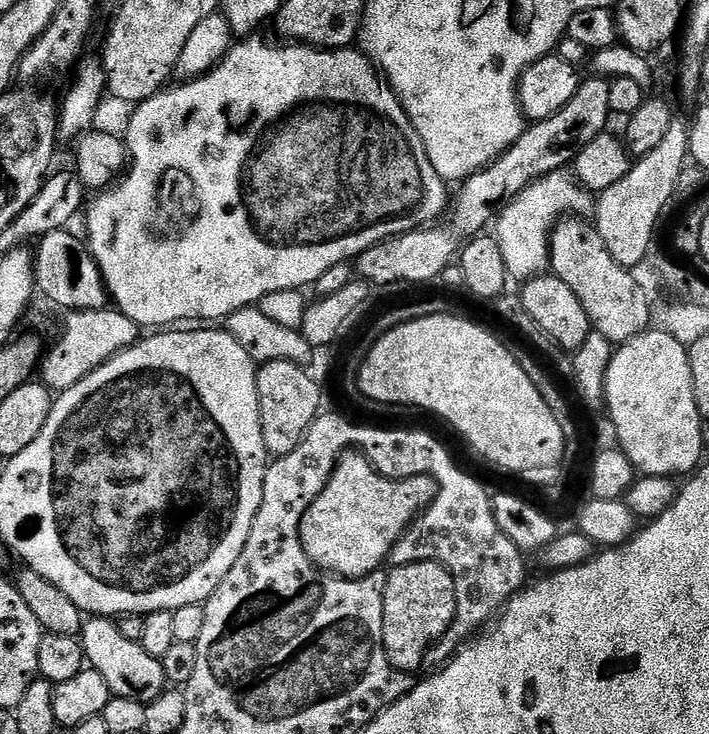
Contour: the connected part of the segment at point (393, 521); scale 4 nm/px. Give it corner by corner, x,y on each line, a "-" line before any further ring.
358,450
345,451
339,462
336,464
335,472
331,476
330,482
327,483
326,490
322,492
311,504
309,510
303,516
302,526
300,527
300,537
302,538
303,549
306,550
307,556
311,558
316,567
323,568
324,571
331,572
333,575
342,576
345,579
360,579
374,571
379,571
385,562
389,559
392,549
407,531
413,520
431,503
435,495
435,480
426,475
409,477
408,479
392,480
384,477
377,472
374,466
369,462
367,457

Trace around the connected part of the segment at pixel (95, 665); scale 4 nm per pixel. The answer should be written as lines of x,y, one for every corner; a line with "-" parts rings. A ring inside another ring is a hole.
108,618
85,619
82,643
87,667
106,678
106,686
113,696
130,698
146,705
166,690
164,671
159,660
146,654
139,639
132,637
131,640
116,624
119,623

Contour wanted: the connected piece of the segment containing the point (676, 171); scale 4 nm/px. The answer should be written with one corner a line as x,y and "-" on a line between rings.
673,122
662,142
658,142
658,146
654,146
654,150
645,156
639,157
629,167
622,182
614,182
614,186
595,197
594,227
602,242
606,242
606,250
610,250
610,258
614,258
614,262
636,270
647,258
652,248
652,235
656,232
656,219
664,207
672,204
674,186
678,186
678,178
688,159
688,128

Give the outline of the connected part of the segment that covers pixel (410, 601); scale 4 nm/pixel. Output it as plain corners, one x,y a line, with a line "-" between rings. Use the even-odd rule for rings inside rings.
418,560
408,564
395,565
386,578
383,592
383,644
388,662
398,671
415,673
422,664
422,658
433,644
448,632
456,617
457,600
454,594
453,576
436,560

